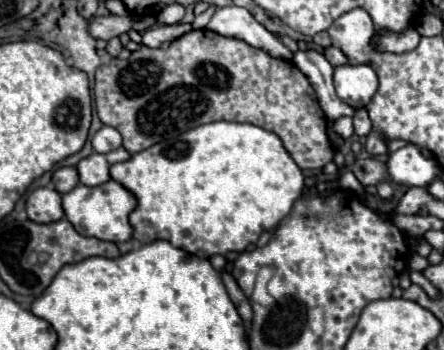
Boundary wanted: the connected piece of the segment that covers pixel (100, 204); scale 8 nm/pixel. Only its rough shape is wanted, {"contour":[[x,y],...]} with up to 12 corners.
{"contour":[[115,180],[63,194],[79,234],[131,238],[135,198]]}

